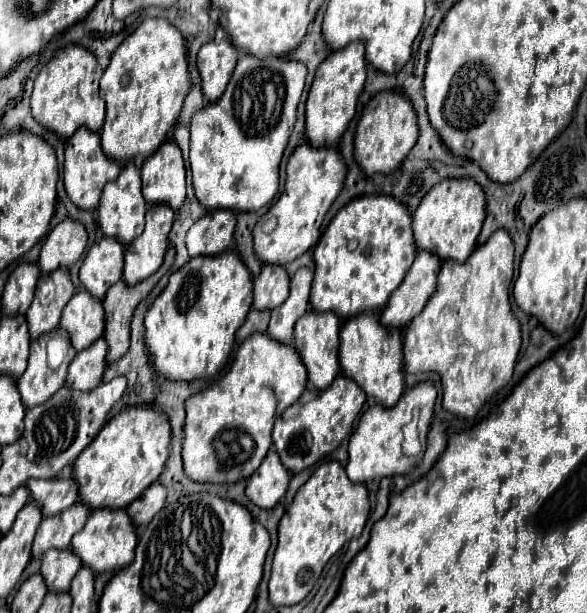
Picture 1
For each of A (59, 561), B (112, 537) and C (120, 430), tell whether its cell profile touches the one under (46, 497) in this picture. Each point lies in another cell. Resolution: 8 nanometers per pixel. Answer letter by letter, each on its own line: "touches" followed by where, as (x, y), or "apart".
A: apart
B: apart
C: touches (78, 487)

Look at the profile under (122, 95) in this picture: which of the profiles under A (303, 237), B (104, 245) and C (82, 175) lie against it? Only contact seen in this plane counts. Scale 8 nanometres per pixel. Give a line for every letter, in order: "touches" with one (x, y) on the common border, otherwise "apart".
A: apart
B: apart
C: touches (103, 150)

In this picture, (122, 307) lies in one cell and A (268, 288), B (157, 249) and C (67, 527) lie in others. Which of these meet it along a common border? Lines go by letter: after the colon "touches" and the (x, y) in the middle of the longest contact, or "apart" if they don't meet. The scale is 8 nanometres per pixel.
A: apart
B: touches (150, 274)
C: apart

